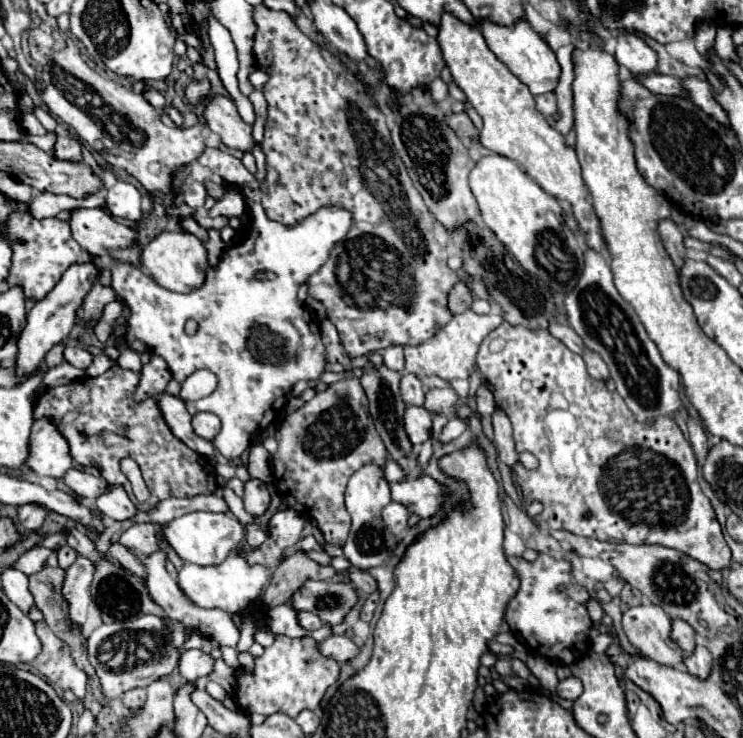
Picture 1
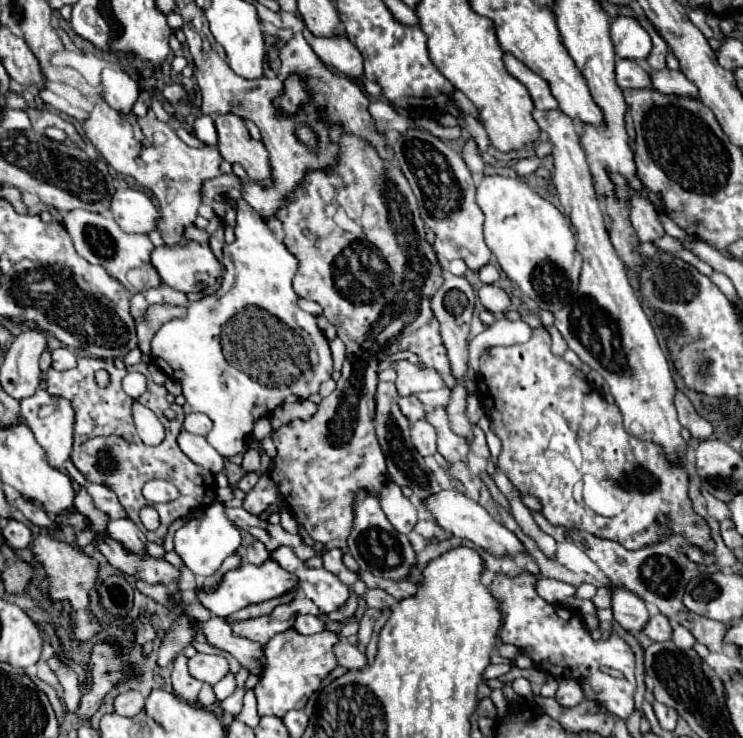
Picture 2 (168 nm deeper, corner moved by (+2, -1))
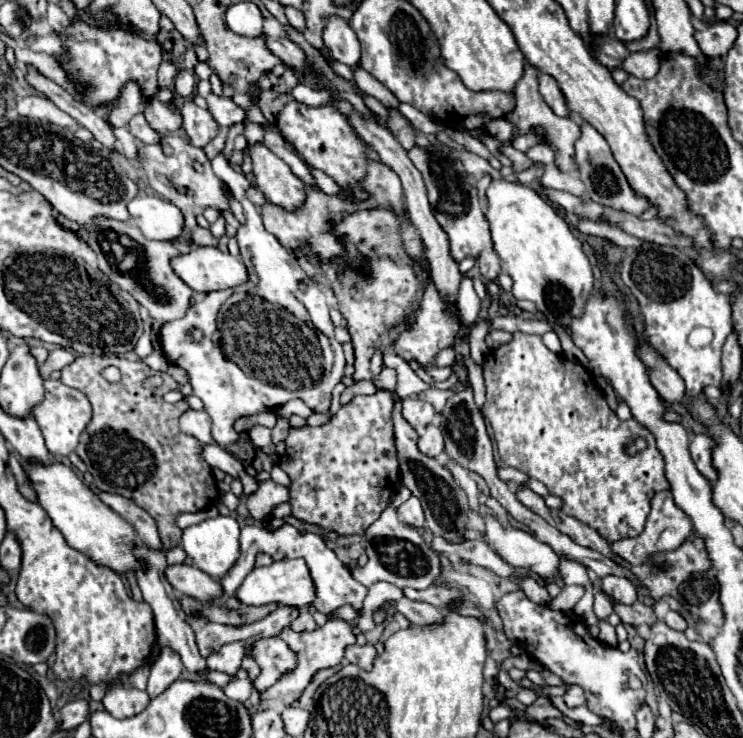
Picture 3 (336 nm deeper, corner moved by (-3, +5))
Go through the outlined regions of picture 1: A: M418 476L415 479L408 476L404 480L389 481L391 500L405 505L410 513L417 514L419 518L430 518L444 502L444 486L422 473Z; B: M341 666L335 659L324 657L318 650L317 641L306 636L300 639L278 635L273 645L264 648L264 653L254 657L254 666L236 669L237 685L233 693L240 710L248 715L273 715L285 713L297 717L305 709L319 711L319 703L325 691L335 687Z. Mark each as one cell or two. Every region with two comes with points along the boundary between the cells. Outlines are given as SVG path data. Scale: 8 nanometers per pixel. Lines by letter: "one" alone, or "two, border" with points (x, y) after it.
A: one
B: one

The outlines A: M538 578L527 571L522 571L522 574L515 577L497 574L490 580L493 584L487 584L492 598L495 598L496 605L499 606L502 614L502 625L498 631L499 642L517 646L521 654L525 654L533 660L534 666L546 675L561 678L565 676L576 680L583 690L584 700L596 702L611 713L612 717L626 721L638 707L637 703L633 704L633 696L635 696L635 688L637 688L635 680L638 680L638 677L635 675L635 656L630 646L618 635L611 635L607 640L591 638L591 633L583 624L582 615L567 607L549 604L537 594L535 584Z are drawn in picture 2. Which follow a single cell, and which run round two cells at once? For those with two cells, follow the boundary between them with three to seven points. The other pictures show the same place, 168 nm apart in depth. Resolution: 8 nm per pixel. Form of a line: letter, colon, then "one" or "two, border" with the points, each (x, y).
A: one

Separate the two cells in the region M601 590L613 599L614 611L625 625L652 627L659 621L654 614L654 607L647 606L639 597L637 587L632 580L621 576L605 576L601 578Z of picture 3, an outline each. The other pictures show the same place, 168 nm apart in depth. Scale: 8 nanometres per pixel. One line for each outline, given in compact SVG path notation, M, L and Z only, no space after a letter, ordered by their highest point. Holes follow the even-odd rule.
M610 575L601 579L601 590L618 604L635 604L640 598L636 584L629 578Z
M639 598L635 604L631 605L618 604L613 601L613 608L625 625L640 626L645 624L652 627L653 624L659 621L658 616L654 614L654 607L647 606L642 598Z

